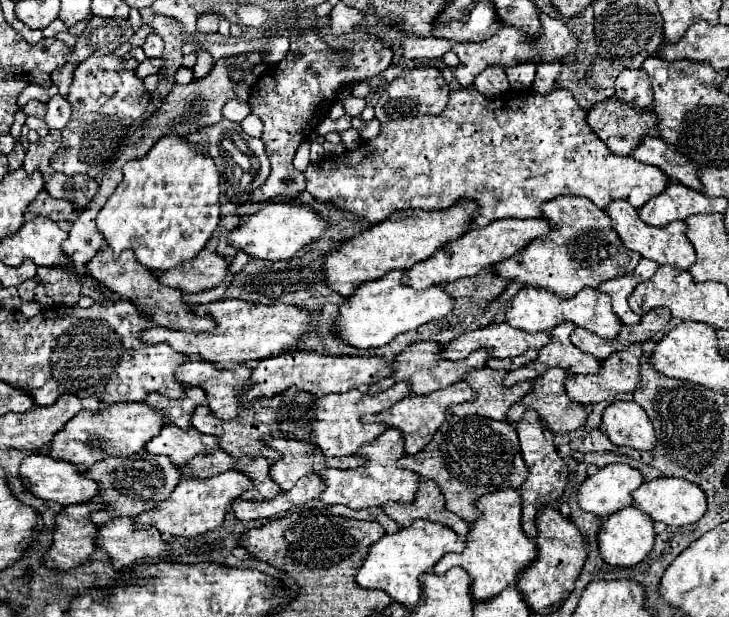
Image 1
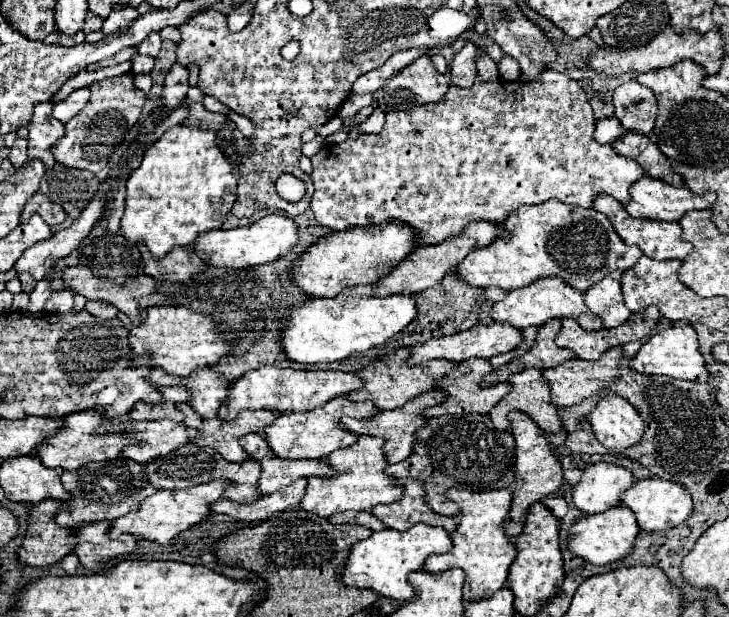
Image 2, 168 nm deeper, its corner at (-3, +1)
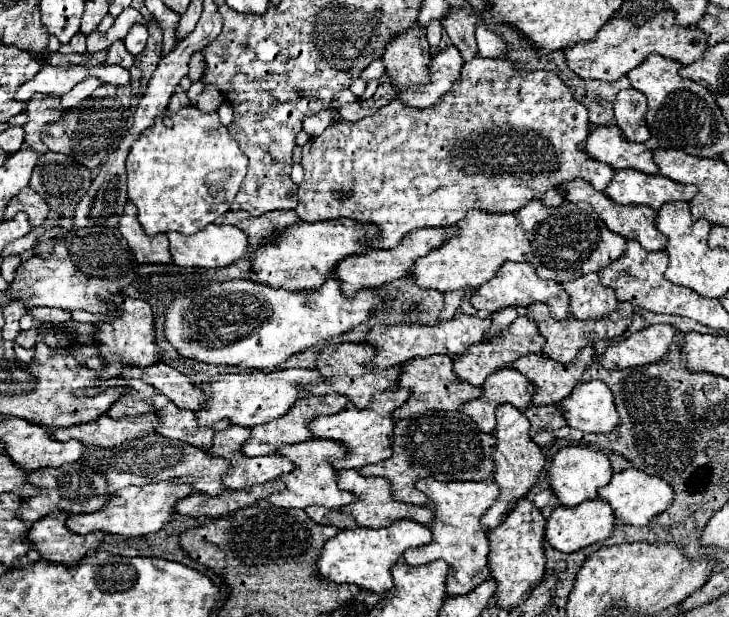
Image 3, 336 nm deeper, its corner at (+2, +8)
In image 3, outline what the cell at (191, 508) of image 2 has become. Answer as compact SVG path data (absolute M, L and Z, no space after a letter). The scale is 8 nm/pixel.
M172 480L156 482L148 486L128 486L110 496L110 500L104 504L102 510L90 512L90 514L72 514L68 518L68 530L76 534L88 534L94 530L106 532L106 534L120 534L120 536L144 536L150 532L158 532L164 528L172 516L174 516L174 504L194 492L190 484L176 484Z

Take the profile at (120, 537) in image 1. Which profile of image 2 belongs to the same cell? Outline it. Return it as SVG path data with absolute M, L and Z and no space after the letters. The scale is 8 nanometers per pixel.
M111 521L89 523L77 529L79 541L73 553L81 559L81 565L93 573L99 571L99 565L107 565L107 561L113 561L113 557L135 553L139 545L139 541L131 534L123 534L116 540L107 537L109 529Z

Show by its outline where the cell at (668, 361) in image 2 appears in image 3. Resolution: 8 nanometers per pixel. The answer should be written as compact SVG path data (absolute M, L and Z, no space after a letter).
M668 324L646 326L640 332L630 334L626 340L606 346L604 352L596 354L596 360L606 370L622 370L656 362L668 354L674 332L676 330Z

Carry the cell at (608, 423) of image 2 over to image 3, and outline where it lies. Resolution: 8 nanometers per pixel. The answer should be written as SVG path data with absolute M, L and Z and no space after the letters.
M600 380L582 382L558 402L566 422L582 432L606 434L618 426L618 412L614 408L610 388Z

